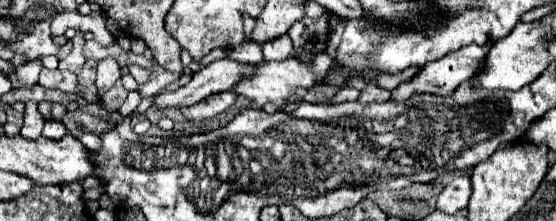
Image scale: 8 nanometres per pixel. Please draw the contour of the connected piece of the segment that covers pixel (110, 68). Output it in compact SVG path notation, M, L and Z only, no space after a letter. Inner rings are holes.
M107 57L103 61L99 61L99 67L97 67L97 81L95 81L95 87L97 89L111 89L111 85L115 85L115 81L121 77L121 69L117 65L115 59Z

